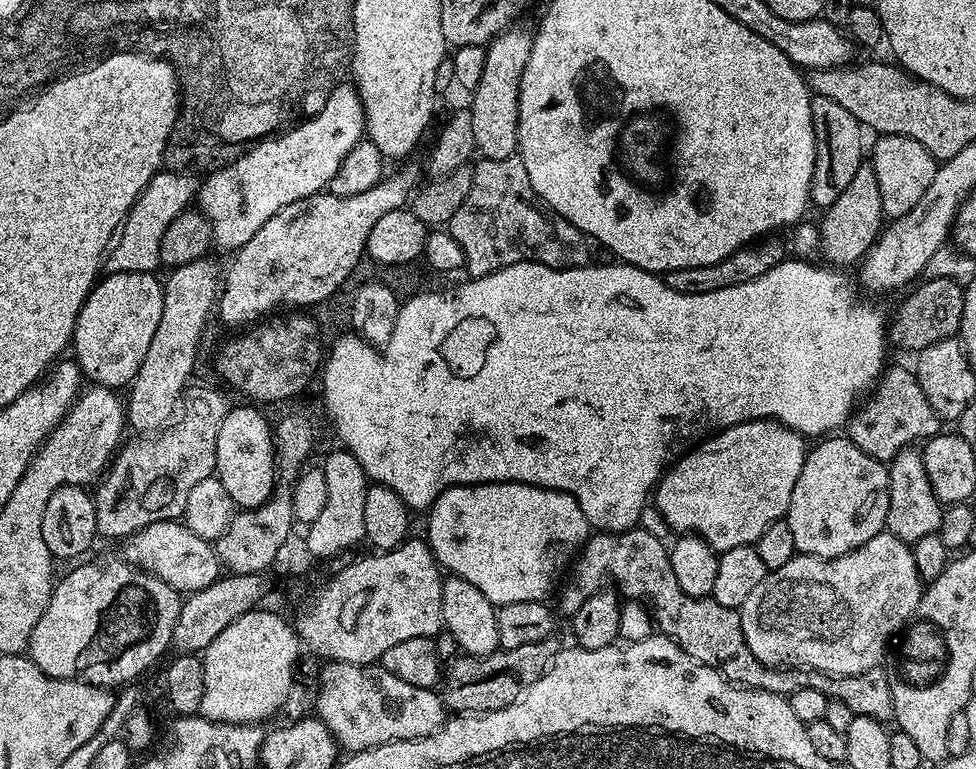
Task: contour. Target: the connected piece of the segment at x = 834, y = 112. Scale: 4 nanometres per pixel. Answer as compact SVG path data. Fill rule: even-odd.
M813 95L812 121L814 122L814 138L816 139L816 157L814 158L814 178L810 182L811 203L823 210L834 206L834 202L842 195L842 190L858 174L862 161L866 156L866 144L860 137L862 125L856 121L850 110L838 106L834 98Z

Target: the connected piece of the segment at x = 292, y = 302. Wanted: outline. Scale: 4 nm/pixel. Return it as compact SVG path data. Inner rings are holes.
M408 164L405 168L400 168L397 172L387 175L387 178L381 179L379 184L375 184L370 190L362 190L362 194L354 194L353 196L336 196L332 191L325 190L314 194L310 198L302 198L298 202L290 202L290 206L286 206L282 210L278 210L278 214L274 214L274 218L270 218L270 222L266 222L266 226L262 226L262 230L258 230L258 234L254 234L254 238L250 238L250 242L246 242L241 248L235 249L232 265L228 268L228 273L223 273L222 287L218 292L218 316L220 312L220 320L226 327L231 330L240 330L245 326L251 326L261 318L267 317L269 314L275 313L277 310L308 310L313 306L323 305L344 283L348 280L348 275L355 270L360 264L360 259L365 259L366 249L368 247L368 239L370 238L370 230L374 230L374 222L378 222L378 218L382 218L382 214L390 214L390 210L398 210L405 207L411 201L415 191L422 183L422 168L416 164Z

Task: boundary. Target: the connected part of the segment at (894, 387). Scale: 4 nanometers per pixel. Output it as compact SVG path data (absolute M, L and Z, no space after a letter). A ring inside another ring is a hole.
M896 364L885 367L876 382L874 391L857 407L848 418L847 439L853 440L870 458L881 462L890 462L903 448L919 445L942 431L937 405L932 404L922 394L918 378L911 367L903 368Z

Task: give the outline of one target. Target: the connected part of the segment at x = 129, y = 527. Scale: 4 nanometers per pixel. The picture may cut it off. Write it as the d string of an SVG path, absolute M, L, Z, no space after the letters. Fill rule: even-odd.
M192 386L187 389L186 395L183 397L182 412L184 408L184 417L182 417L180 421L177 419L171 426L165 427L163 431L159 434L153 435L151 438L132 438L136 440L130 441L129 444L127 441L127 443L125 443L123 447L113 455L106 471L103 473L102 479L94 488L97 533L99 533L101 537L120 536L119 538L130 538L135 532L142 530L146 526L150 526L154 522L162 522L163 520L180 520L186 510L186 497L190 494L190 490L194 490L194 486L198 486L198 482L202 482L202 478L210 478L215 473L216 455L218 454L218 429L222 426L222 418L226 418L229 407L230 401L228 401L218 389L195 388L195 386Z

